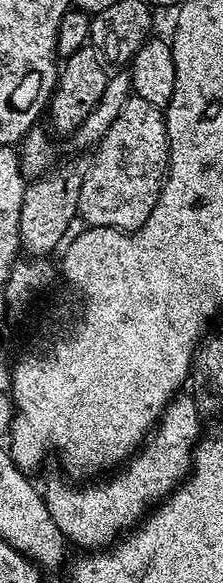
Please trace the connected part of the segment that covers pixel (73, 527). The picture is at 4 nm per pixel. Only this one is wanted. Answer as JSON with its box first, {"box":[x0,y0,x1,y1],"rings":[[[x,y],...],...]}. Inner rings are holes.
{"box":[44,393,203,549],"rings":[[[179,393],[164,408],[162,418],[149,438],[124,469],[111,474],[115,474],[111,479],[90,483],[87,487],[73,487],[66,479],[48,480],[44,486],[44,498],[52,521],[56,521],[56,529],[60,529],[62,536],[73,546],[75,543],[82,547],[78,549],[105,549],[127,529],[137,527],[143,516],[189,474],[194,462],[194,448],[203,430],[201,421],[193,394]]]}

